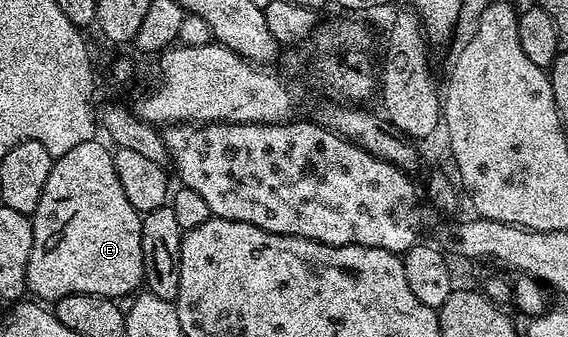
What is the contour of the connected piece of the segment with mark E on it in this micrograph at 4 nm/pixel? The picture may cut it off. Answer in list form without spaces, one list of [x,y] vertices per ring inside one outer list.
[[[94,138],[79,142],[79,146],[67,150],[67,154],[56,157],[51,174],[47,174],[47,186],[43,186],[39,206],[35,206],[31,217],[33,249],[27,262],[25,279],[28,291],[34,292],[38,301],[56,302],[71,294],[122,298],[136,293],[142,287],[145,279],[141,241],[142,213],[137,212],[135,206],[131,206],[127,194],[123,194],[123,186],[115,174],[113,152],[105,149],[99,141]]]

